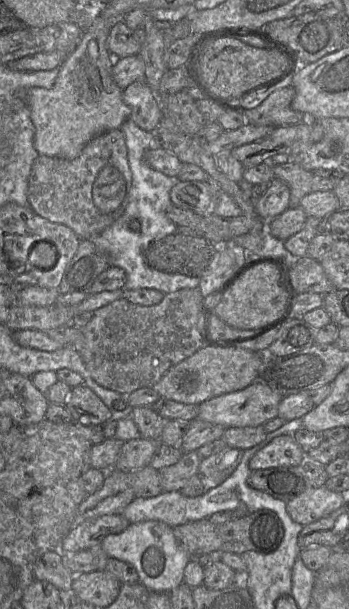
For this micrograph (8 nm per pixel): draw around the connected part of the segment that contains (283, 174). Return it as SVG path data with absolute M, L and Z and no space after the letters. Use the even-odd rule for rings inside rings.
M289 162L272 166L273 176L284 181L290 189L288 208L299 206L302 198L312 192L312 171L303 169L298 164Z

